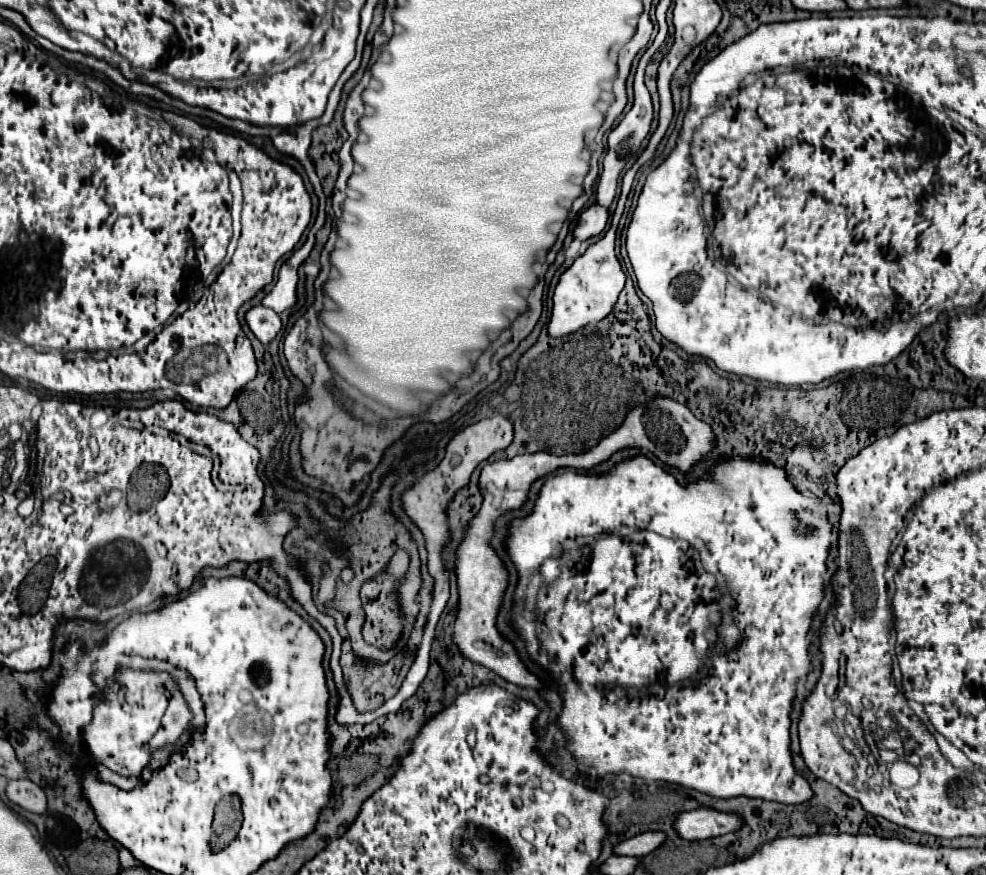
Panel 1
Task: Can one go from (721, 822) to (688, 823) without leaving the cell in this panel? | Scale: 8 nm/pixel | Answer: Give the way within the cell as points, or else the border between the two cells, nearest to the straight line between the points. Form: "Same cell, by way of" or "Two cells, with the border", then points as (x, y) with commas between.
Same cell, by way of (713, 815)

